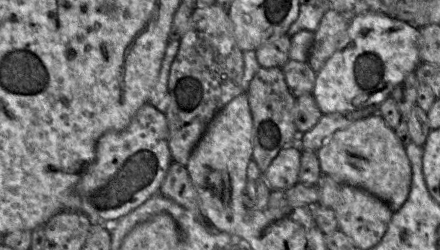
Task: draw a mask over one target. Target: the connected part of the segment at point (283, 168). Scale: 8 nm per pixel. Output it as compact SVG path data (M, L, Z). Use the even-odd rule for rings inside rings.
M293 147L279 151L262 174L270 190L286 190L298 183L301 152Z

